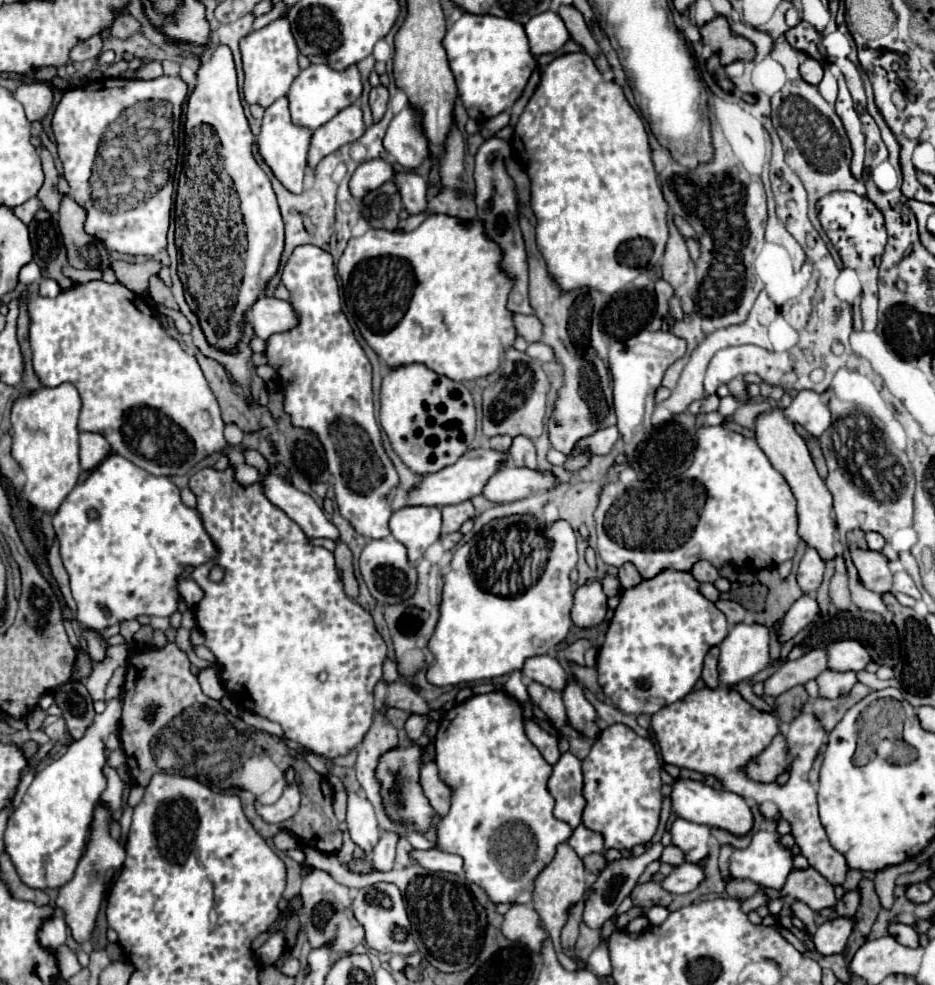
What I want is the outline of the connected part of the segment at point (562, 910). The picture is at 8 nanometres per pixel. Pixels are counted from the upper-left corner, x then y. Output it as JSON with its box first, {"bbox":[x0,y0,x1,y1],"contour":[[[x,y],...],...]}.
{"bbox":[532,844,586,968],"contour":[[[560,844],[554,860],[536,878],[532,906],[538,912],[544,930],[550,934],[550,938],[556,946],[556,952],[558,952],[558,960],[564,968],[576,968],[576,964],[572,958],[568,958],[560,952],[560,930],[564,928],[564,924],[568,920],[568,908],[572,908],[578,900],[584,898],[584,890],[586,890],[586,874],[584,874],[582,858],[568,844]]]}

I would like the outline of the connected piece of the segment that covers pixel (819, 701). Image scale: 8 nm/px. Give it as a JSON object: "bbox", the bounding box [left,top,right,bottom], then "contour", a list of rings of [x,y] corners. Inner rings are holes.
{"bbox":[812,684,870,732],"contour":[[[856,684],[846,696],[840,696],[836,700],[828,700],[828,698],[814,698],[812,704],[812,712],[818,718],[818,722],[822,724],[822,728],[826,732],[830,732],[840,720],[842,720],[842,712],[846,712],[850,706],[854,706],[856,702],[860,702],[870,690],[864,684]]]}

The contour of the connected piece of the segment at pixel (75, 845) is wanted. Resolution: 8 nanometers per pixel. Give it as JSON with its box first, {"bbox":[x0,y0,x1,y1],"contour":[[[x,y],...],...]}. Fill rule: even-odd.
{"bbox":[4,698,120,888],"contour":[[[120,698],[106,702],[106,710],[94,716],[94,722],[86,728],[84,736],[72,740],[60,758],[48,762],[36,774],[20,806],[10,812],[4,832],[6,852],[22,882],[30,888],[60,888],[72,880],[90,830],[94,806],[106,790],[106,776],[102,772],[106,764],[104,740],[110,732],[120,728],[120,714]]]}

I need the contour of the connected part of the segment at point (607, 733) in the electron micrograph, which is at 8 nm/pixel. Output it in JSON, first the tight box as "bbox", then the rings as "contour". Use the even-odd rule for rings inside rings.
{"bbox":[582,724,662,850],"contour":[[[612,724],[604,728],[598,740],[592,744],[590,754],[582,760],[582,772],[584,772],[584,798],[586,798],[582,824],[604,836],[604,848],[630,850],[638,844],[648,844],[658,828],[658,818],[662,808],[662,792],[660,792],[662,780],[660,780],[660,764],[654,744],[638,736],[626,724]]]}

